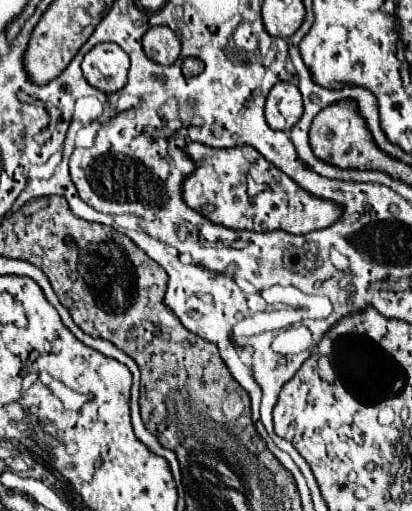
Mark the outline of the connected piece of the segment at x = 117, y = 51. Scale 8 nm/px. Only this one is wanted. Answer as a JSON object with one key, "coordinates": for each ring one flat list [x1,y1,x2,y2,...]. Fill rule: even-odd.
{"coordinates":[[112,42,94,46,82,60,82,72,90,86,104,94,120,92,126,86,130,60,128,54]]}

